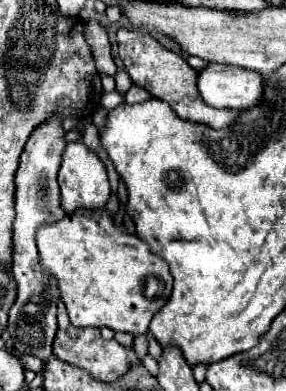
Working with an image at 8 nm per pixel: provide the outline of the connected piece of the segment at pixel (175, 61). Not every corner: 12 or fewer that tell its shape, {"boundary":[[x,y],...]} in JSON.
{"boundary":[[118,29],[134,85],[182,119],[228,127],[240,109],[212,109],[196,71],[148,33]]}

